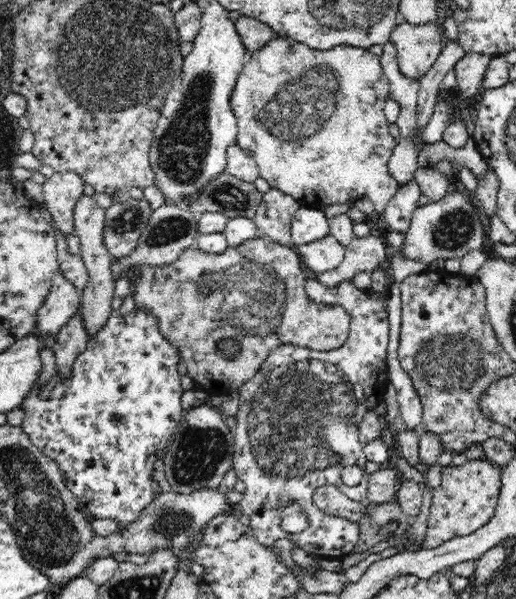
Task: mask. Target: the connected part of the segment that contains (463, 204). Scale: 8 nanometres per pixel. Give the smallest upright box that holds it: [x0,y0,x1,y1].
[401,186,487,269]

